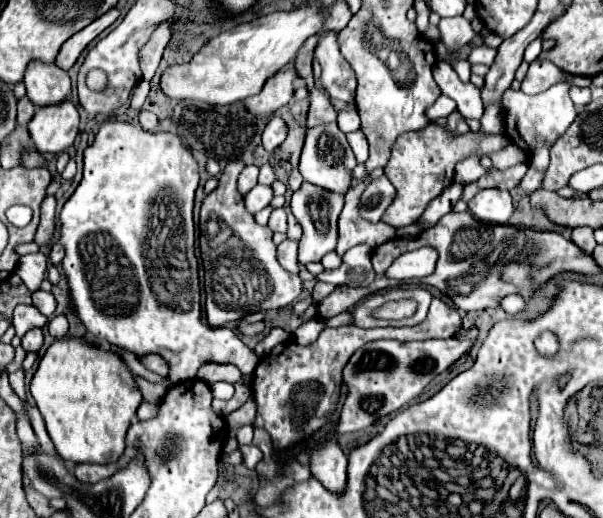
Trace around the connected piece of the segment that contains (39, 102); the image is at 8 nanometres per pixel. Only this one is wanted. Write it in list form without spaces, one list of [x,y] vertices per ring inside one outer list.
[[[37,60],[31,62],[25,70],[23,82],[27,98],[39,108],[61,104],[71,94],[69,74],[55,64],[43,64]]]

